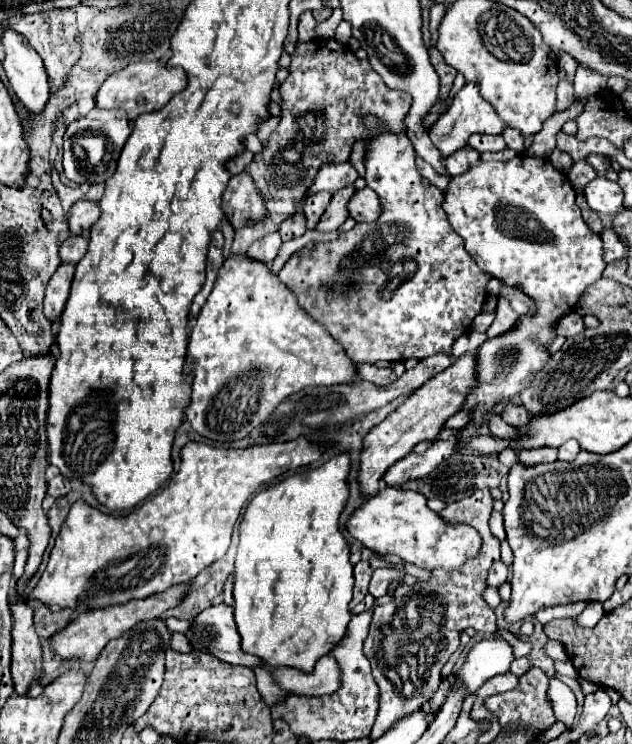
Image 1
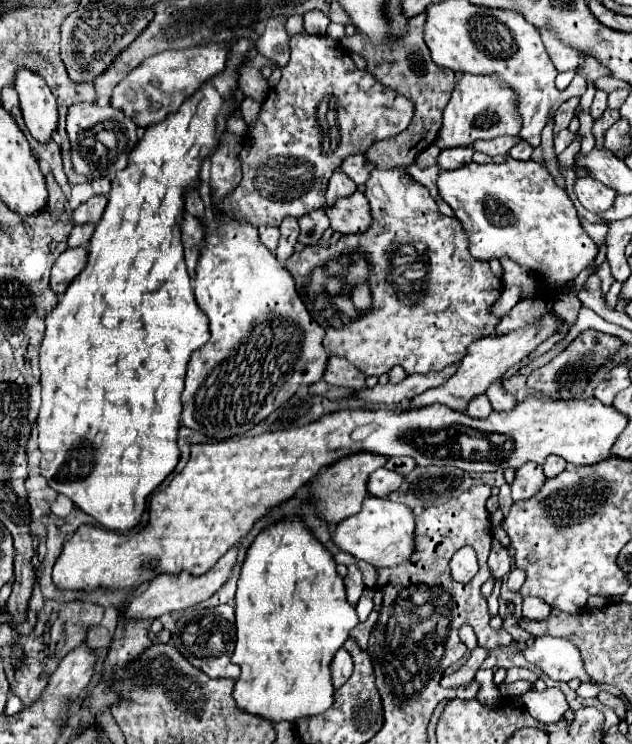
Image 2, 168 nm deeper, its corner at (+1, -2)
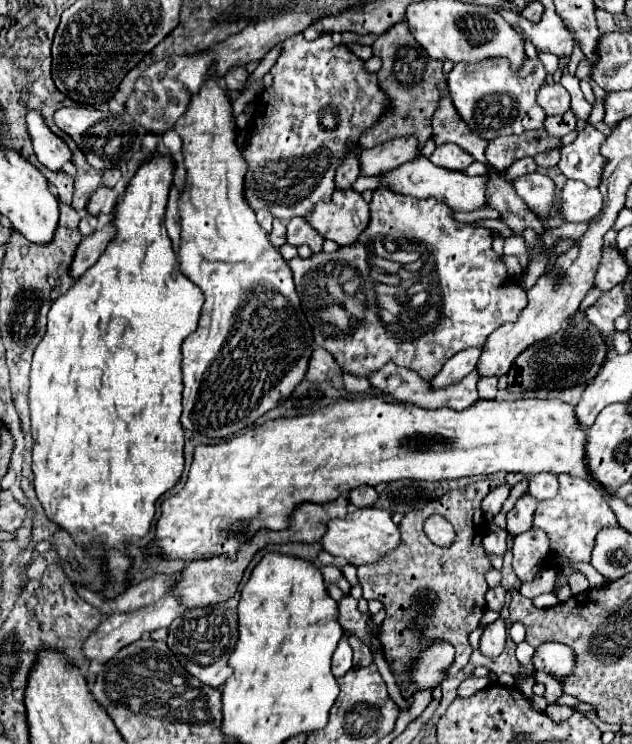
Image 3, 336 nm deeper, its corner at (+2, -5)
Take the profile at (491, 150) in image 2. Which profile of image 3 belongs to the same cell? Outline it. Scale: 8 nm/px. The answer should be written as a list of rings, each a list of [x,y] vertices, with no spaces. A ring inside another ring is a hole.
[[[543,128],[539,130],[531,130],[531,132],[523,132],[519,136],[503,136],[503,138],[495,138],[487,144],[485,156],[487,162],[495,168],[495,170],[505,170],[509,168],[517,158],[523,156],[535,156],[539,152],[545,152],[549,148],[559,146],[559,138],[549,136]]]

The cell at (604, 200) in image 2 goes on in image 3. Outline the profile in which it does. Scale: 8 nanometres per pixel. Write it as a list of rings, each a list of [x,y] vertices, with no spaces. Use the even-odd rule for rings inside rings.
[[[567,180],[559,194],[561,214],[567,222],[593,220],[603,208],[603,196],[597,188],[589,188],[583,182]]]

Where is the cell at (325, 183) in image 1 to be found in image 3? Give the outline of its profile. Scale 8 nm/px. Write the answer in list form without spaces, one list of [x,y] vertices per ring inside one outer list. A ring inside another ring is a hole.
[[[397,138],[387,144],[379,144],[361,154],[361,174],[379,176],[389,172],[417,156],[417,144],[411,138]]]

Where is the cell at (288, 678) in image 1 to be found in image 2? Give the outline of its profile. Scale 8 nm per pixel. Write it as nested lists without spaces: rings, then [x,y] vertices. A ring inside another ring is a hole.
[[[342,647],[342,649],[338,649],[338,653],[336,653],[334,661],[332,661],[334,687],[338,689],[340,685],[344,685],[350,675],[352,675],[352,655]]]

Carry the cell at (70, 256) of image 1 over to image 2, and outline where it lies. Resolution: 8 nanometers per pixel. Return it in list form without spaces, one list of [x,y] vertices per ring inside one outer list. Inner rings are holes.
[[[76,225],[70,233],[70,239],[68,239],[68,247],[78,247],[78,245],[86,245],[90,241],[94,233],[94,225]]]

